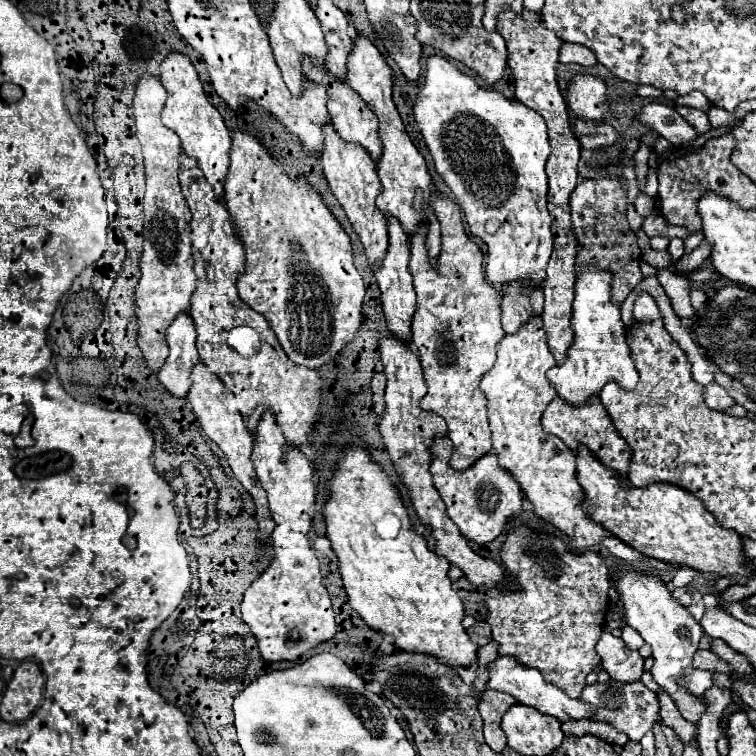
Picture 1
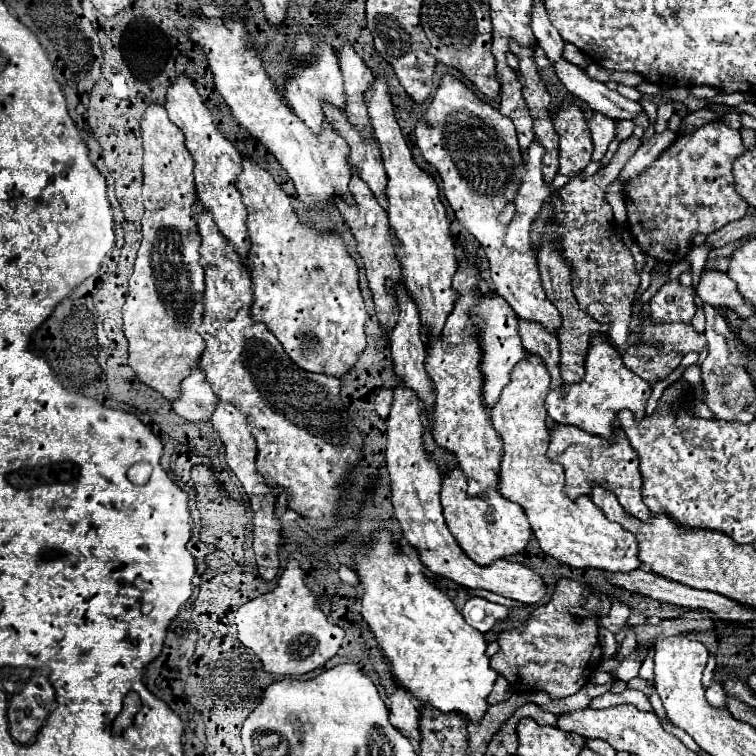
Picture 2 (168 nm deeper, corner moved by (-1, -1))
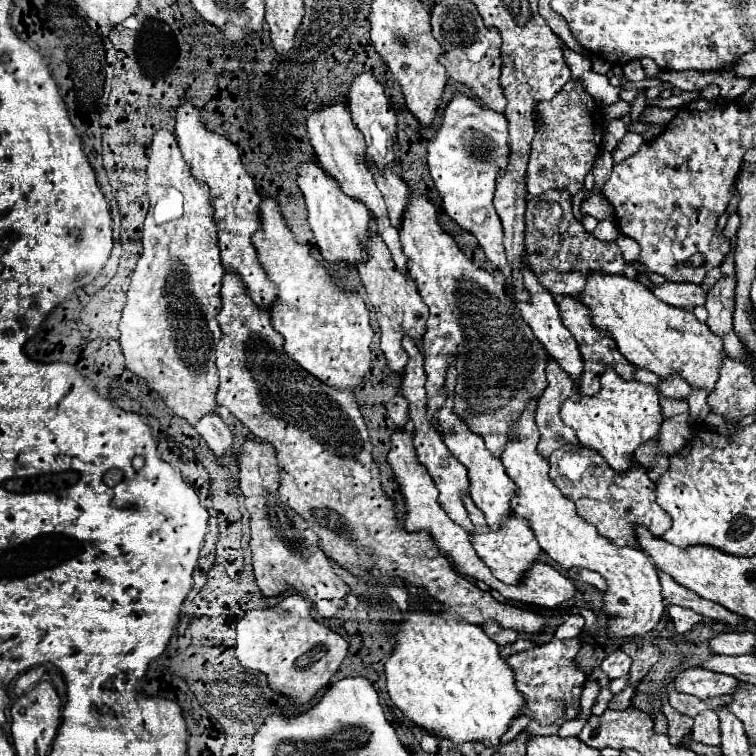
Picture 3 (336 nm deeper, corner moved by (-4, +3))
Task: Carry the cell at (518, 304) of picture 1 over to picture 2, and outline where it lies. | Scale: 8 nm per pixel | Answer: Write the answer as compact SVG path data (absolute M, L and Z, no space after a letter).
M519 320L519 334L525 350L545 360L545 368L549 368L551 376L551 388L561 386L563 380L559 372L559 340L553 338L549 332L545 332L537 322L527 320Z

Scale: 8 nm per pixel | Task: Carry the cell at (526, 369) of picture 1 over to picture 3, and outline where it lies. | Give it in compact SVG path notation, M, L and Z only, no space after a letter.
M536 398L526 402L526 408L512 424L512 434L508 436L506 448L500 456L508 476L516 484L516 492L510 498L512 512L530 520L530 528L534 530L540 548L562 568L588 568L608 580L604 612L612 618L608 624L610 636L642 636L660 622L664 612L658 570L644 550L634 546L616 546L610 538L602 536L594 524L584 522L572 500L562 496L554 480L548 476L548 460L538 452L540 434L536 426L536 404Z

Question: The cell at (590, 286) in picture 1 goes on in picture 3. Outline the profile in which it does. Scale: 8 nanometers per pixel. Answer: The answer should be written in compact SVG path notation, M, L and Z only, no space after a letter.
M606 368L600 380L600 390L594 396L582 396L580 392L568 396L560 408L560 418L576 432L584 446L600 450L612 468L626 470L628 458L636 452L636 448L642 442L656 438L660 430L664 416L658 400L658 390L652 384L624 380L612 368Z

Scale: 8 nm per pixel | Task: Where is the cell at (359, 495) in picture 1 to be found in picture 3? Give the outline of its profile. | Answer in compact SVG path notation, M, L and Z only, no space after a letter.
M418 600L402 612L404 620L384 620L388 638L394 644L394 652L386 662L386 688L392 702L410 718L416 726L462 742L484 742L484 746L496 746L502 734L510 728L510 720L520 712L524 696L516 692L514 672L500 658L498 644L476 624L464 620L448 620L444 614L430 610L426 600Z

